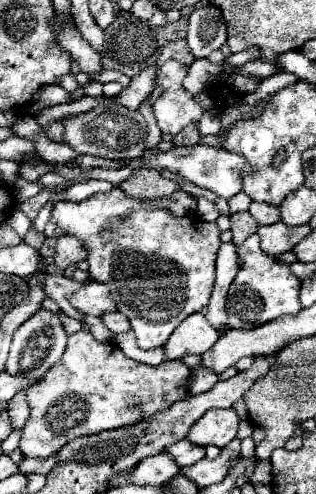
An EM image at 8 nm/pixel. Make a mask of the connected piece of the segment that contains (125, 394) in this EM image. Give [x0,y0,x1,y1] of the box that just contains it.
[19,330,189,458]

